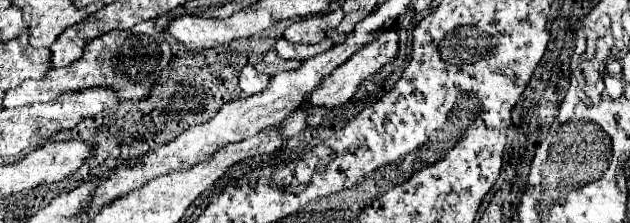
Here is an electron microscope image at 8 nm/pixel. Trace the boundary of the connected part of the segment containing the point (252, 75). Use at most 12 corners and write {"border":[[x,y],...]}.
{"border":[[250,64],[240,72],[240,88],[248,96],[266,90],[270,76]]}

